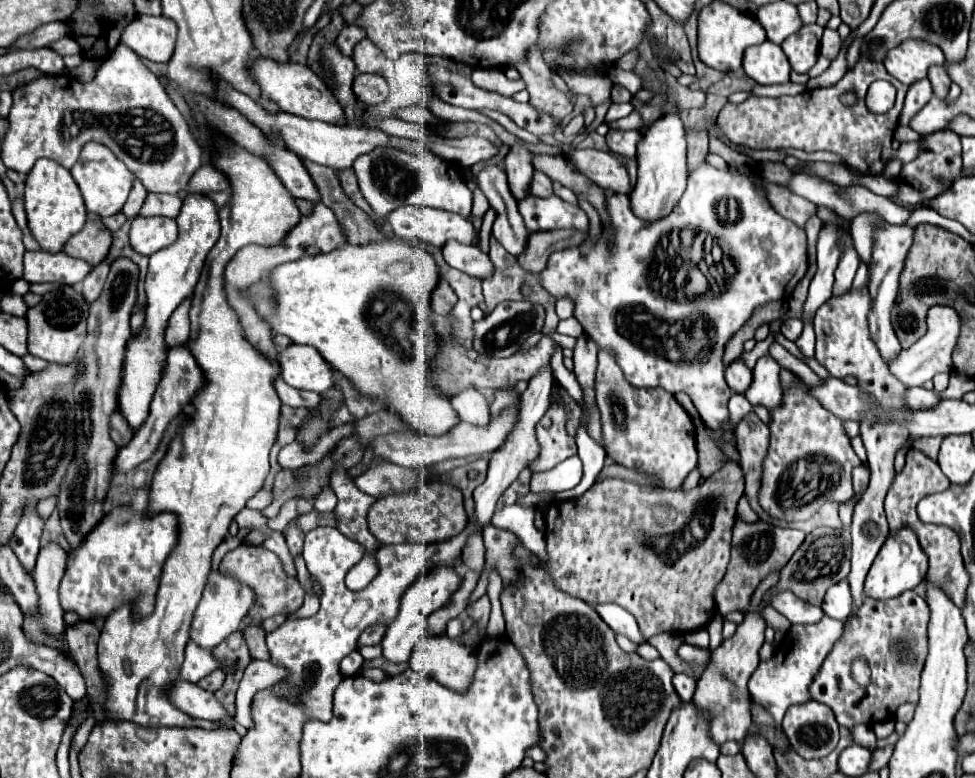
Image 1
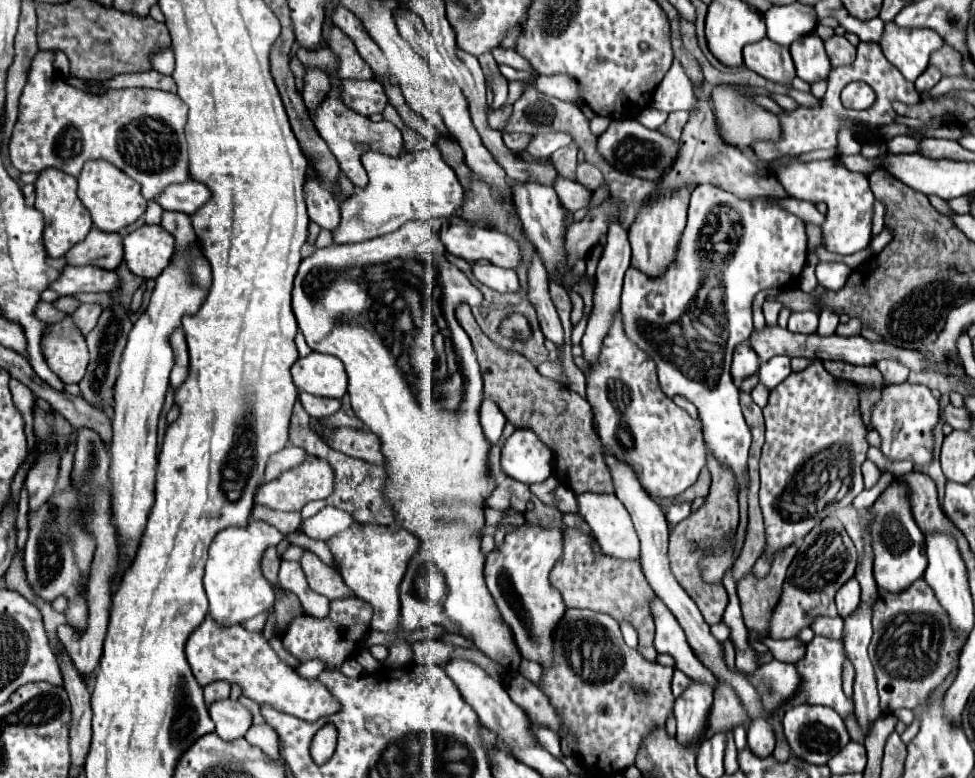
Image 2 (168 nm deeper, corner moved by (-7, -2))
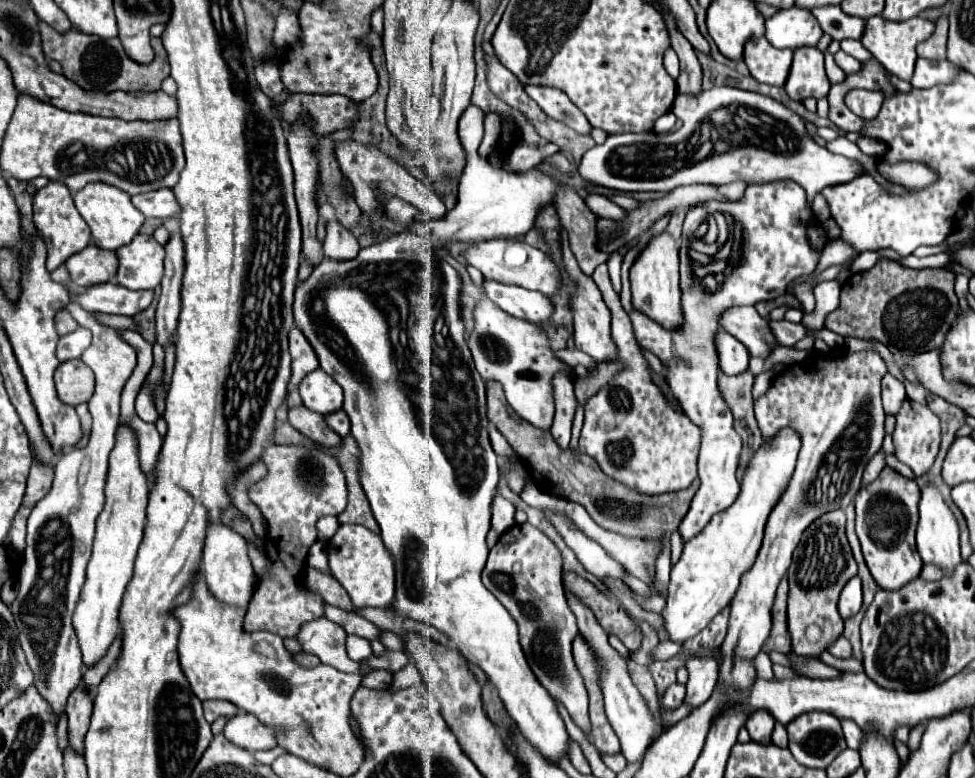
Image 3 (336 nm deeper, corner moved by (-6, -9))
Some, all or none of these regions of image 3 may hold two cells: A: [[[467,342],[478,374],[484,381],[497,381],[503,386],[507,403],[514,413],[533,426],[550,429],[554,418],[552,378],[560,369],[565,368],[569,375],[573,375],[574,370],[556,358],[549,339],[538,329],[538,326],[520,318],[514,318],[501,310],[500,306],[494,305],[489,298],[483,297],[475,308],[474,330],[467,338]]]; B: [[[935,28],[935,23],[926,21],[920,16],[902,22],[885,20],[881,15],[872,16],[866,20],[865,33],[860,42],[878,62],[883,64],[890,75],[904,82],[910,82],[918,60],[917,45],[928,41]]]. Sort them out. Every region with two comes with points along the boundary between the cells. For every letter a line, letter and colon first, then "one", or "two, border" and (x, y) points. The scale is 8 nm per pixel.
A: one
B: one

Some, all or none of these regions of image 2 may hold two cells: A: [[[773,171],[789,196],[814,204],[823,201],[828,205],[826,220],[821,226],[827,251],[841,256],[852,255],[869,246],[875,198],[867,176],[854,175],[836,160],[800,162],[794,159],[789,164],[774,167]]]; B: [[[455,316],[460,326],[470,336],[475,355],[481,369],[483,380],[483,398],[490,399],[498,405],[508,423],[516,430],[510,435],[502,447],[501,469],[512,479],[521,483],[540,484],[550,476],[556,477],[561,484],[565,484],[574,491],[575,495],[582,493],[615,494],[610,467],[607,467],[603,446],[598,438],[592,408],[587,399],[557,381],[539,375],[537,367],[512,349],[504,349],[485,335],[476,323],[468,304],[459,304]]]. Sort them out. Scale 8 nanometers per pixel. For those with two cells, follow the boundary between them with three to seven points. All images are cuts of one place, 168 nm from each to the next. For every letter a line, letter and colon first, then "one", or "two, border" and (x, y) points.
A: one
B: two, border (516, 429), (529, 428), (546, 445), (550, 452), (553, 475)

